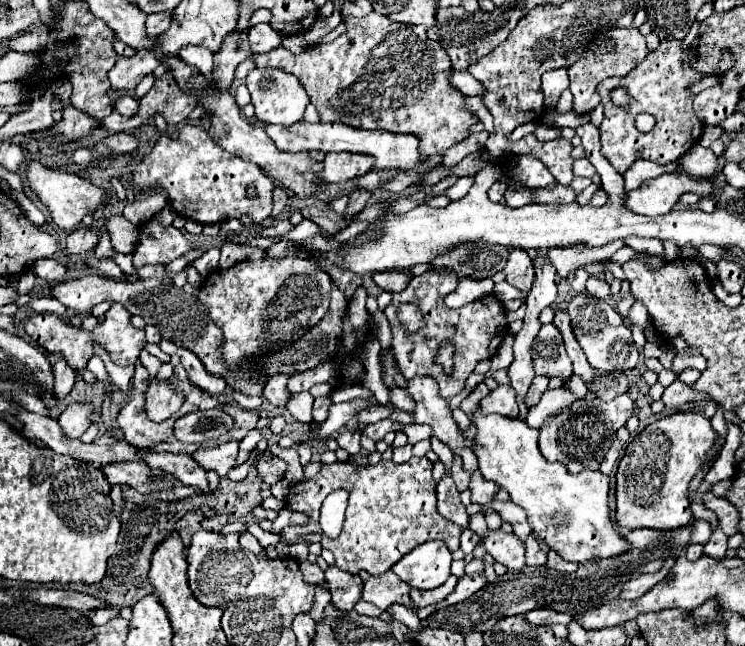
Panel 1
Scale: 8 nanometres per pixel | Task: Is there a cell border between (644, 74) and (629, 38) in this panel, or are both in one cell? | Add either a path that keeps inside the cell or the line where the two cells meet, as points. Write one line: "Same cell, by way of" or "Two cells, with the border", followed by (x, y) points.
Two cells, with the border (601, 102), (601, 96), (597, 93), (598, 86), (605, 79), (611, 77), (626, 77), (645, 60), (645, 57), (650, 52)

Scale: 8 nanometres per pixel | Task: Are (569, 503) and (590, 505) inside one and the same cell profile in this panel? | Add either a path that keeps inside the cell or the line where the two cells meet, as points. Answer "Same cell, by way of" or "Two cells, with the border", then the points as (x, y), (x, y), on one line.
Same cell, by way of (579, 504)

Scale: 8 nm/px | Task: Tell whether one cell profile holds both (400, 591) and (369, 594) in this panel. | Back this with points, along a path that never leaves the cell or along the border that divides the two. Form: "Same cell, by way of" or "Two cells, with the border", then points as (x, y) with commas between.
Same cell, by way of (384, 594)

